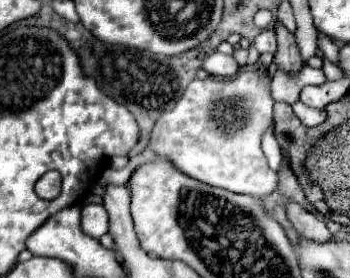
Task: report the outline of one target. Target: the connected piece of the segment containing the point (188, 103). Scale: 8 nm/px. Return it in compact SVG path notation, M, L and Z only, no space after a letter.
M246 70L238 74L234 80L214 80L208 76L206 80L192 80L182 94L182 98L176 102L176 106L170 112L164 112L152 130L150 144L141 154L130 158L129 164L122 170L107 167L101 174L98 182L102 187L107 185L124 185L128 182L132 172L144 162L156 162L156 158L166 158L176 170L186 174L188 178L194 178L198 182L224 188L236 194L250 194L256 198L262 198L270 194L276 188L276 172L270 170L268 160L262 152L262 136L264 132L274 124L274 98L270 94L270 82L272 78L260 78L258 70Z

